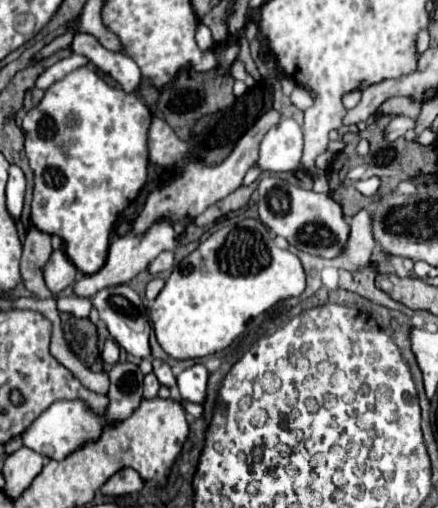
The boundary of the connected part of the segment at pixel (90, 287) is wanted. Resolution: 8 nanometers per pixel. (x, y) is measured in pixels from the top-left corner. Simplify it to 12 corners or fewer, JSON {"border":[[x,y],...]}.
{"border":[[169,222],[141,236],[111,242],[107,262],[73,284],[89,298],[143,272],[161,252],[175,250]]}

